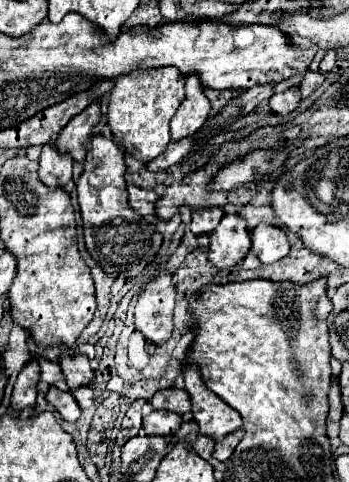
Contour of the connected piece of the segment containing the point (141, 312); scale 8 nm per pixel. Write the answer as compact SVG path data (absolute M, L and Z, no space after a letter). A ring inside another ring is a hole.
M163 270L139 294L135 306L135 328L153 344L163 344L173 332L175 286L171 272Z

